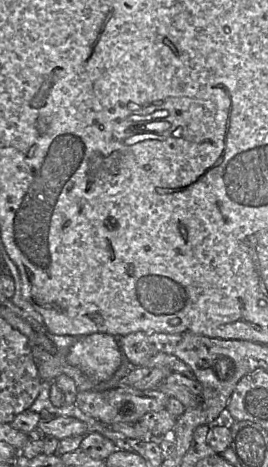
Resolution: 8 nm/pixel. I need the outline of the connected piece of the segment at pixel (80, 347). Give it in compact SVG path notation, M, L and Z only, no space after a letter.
M107 333L79 337L69 347L65 359L92 382L109 380L124 362L119 340Z

